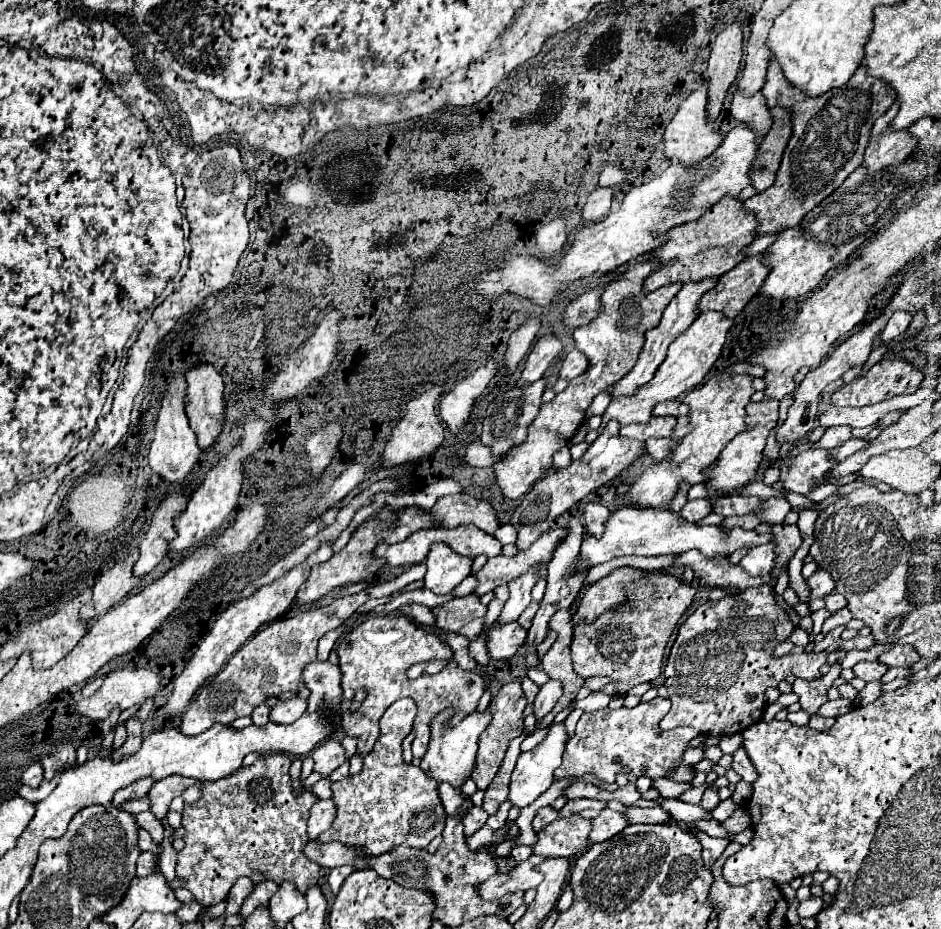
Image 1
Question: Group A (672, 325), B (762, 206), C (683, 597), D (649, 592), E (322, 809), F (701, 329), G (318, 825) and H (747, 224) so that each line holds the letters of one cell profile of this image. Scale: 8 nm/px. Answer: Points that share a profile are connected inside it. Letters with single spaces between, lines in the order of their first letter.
A
B
C D
E G
F
H

